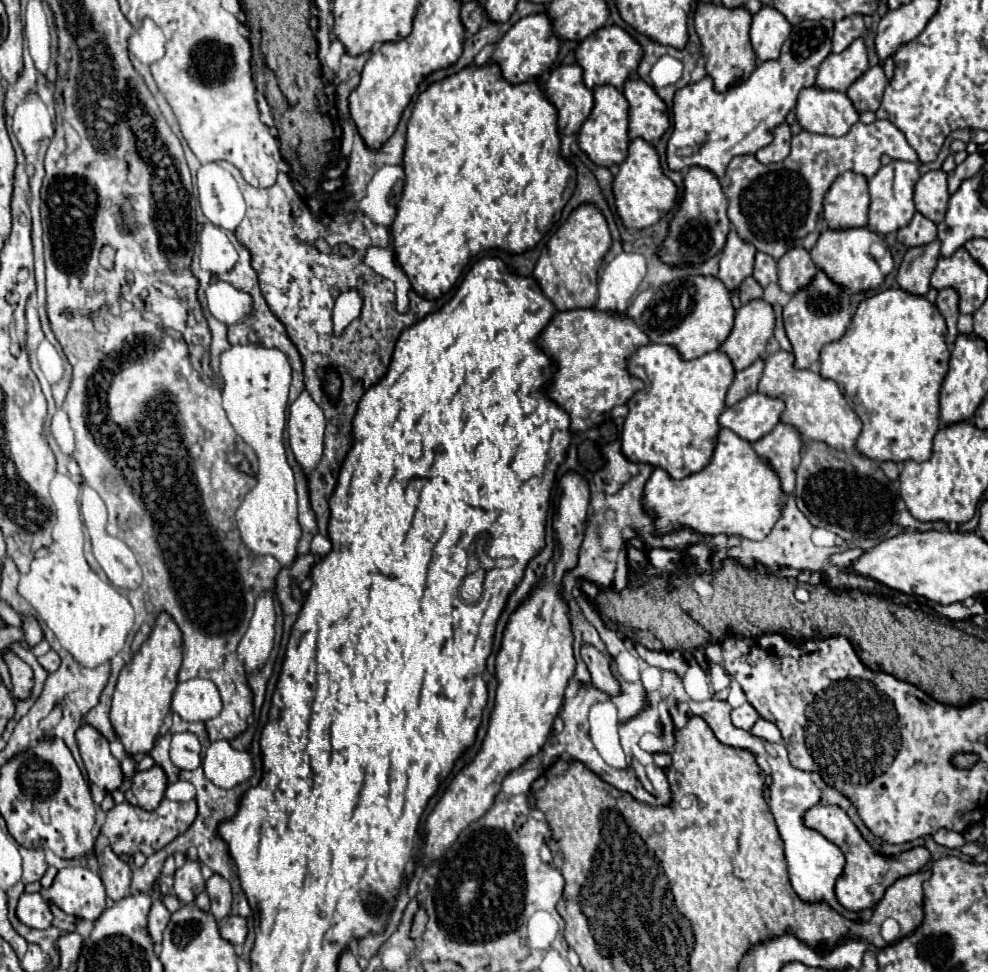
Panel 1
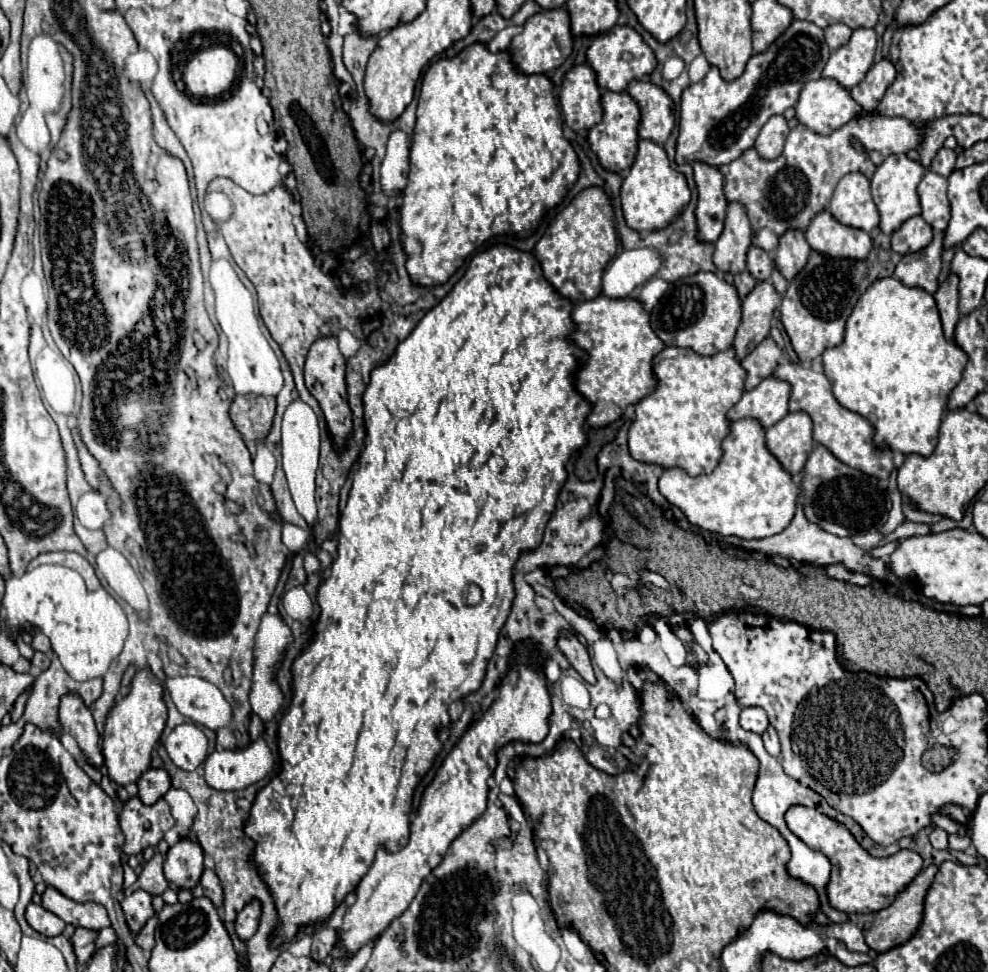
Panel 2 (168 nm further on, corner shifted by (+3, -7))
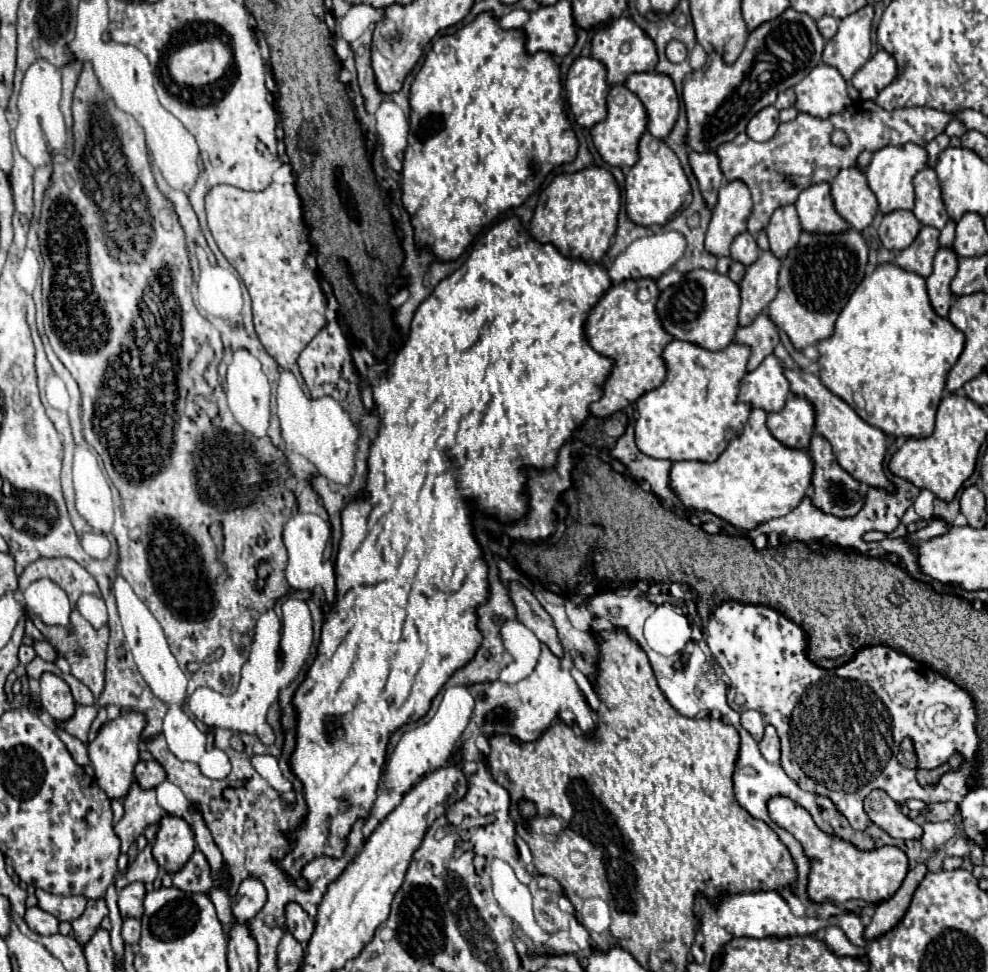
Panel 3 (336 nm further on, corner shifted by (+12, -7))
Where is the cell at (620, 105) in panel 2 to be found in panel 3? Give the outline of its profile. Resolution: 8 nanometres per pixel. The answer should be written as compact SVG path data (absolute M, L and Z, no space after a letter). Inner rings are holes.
M624 85L612 87L608 91L608 115L604 121L592 127L592 143L600 153L602 161L620 169L632 167L638 157L638 139L644 131L646 131L646 111L640 99Z

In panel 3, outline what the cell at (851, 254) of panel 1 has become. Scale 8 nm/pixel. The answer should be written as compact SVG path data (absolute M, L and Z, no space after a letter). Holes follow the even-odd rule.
M828 183L804 189L796 201L796 211L802 231L806 233L846 233L850 229L850 225L834 209Z

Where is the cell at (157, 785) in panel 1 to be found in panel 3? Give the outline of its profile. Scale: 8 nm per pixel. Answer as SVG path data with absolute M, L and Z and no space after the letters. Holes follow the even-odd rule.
M140 761L136 765L134 775L136 775L136 781L142 789L154 789L166 779L164 767L158 761Z

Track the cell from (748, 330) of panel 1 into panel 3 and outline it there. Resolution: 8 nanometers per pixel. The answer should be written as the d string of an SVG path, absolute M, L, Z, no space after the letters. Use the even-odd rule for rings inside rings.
M770 251L760 253L758 261L746 269L746 275L740 283L740 327L750 325L776 297L778 269L780 261Z

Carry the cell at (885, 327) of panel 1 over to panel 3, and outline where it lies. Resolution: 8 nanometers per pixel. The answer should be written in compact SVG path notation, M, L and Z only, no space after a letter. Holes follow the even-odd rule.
M892 263L878 265L856 287L846 307L836 319L832 337L818 343L820 381L834 395L846 401L866 423L892 437L926 439L934 429L934 415L942 401L946 377L964 349L964 335L954 325L938 317L926 293L926 281Z

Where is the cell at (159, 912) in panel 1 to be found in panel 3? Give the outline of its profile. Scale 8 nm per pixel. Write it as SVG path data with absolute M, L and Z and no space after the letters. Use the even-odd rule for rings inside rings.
M124 919L122 925L122 937L128 945L134 945L140 941L140 921L138 919Z

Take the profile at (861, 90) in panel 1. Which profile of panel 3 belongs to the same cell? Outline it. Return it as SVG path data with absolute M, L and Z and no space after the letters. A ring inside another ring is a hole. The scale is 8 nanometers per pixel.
M880 49L864 67L860 67L854 77L852 85L858 89L862 101L874 101L878 93L892 83L896 77L896 61L884 49Z

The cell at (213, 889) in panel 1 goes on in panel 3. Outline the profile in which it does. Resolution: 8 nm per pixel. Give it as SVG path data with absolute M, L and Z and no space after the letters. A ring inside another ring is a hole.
M194 851L190 861L174 875L174 887L190 893L208 893L212 887L210 865L202 851Z

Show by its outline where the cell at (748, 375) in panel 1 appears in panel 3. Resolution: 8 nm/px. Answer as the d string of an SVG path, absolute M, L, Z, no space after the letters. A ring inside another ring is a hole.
M758 315L752 325L740 327L736 331L734 343L750 347L750 359L748 359L748 373L750 373L774 351L774 347L780 343L780 337L776 325L766 315Z

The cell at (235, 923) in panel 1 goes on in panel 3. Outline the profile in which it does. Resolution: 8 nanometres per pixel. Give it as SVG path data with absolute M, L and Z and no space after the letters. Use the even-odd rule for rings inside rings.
M250 877L248 881L242 881L238 893L232 897L232 915L236 923L244 925L248 923L266 903L266 889L260 881Z

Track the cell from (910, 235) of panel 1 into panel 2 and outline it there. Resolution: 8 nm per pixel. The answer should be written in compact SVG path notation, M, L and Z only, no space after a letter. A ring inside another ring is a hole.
M915 215L907 219L893 235L891 235L891 247L893 251L905 255L915 253L927 247L933 239L933 229L923 221L921 215Z

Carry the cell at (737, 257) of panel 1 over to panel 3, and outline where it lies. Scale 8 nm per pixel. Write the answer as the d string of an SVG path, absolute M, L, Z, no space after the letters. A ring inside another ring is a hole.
M742 181L726 183L720 189L712 221L706 231L706 251L716 257L728 257L732 241L746 231L752 209L752 197Z

